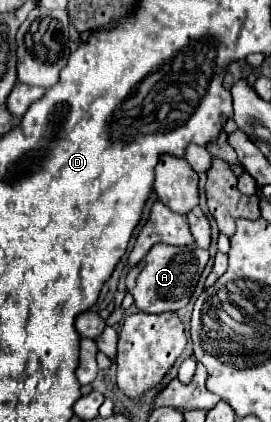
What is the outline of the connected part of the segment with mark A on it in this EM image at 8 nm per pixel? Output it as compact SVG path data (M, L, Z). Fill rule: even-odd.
M157 243L151 251L127 273L127 291L133 295L135 305L143 313L163 313L177 311L185 307L197 287L197 281L209 261L209 251L199 247L173 247L165 243Z

